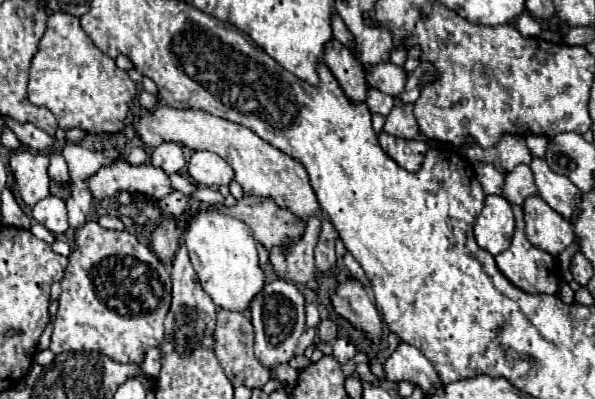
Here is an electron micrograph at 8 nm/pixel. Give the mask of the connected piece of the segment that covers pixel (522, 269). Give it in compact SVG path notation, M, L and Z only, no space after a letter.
M514 205L514 215L516 215L516 233L512 237L512 245L496 255L496 265L500 269L500 273L518 289L522 289L524 293L536 295L536 293L556 293L558 291L558 283L560 283L560 273L558 273L558 263L556 259L534 247L524 233L524 225L522 225L522 209Z

